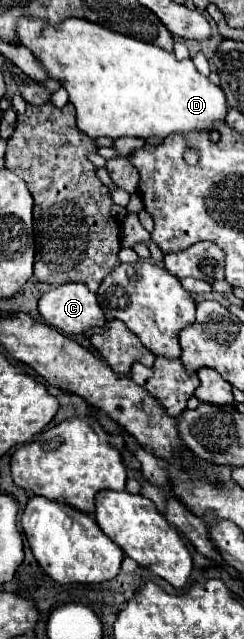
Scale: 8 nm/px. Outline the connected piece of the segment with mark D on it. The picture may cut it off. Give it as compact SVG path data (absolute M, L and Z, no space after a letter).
M22 16L18 18L16 32L20 44L36 56L48 78L58 80L62 88L68 90L68 100L76 108L76 126L82 128L82 132L92 140L100 136L108 136L112 140L120 136L166 138L170 134L206 130L214 122L222 122L226 118L226 96L222 88L202 76L190 58L178 62L172 52L146 42L138 42L136 38L118 34L106 26L76 16L66 18L58 26L44 24L36 16Z

